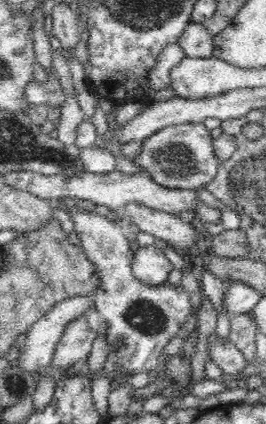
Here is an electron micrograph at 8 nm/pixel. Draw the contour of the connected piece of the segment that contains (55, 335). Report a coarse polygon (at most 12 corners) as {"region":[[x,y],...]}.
{"region":[[93,296],[55,304],[26,332],[19,367],[40,372]]}

